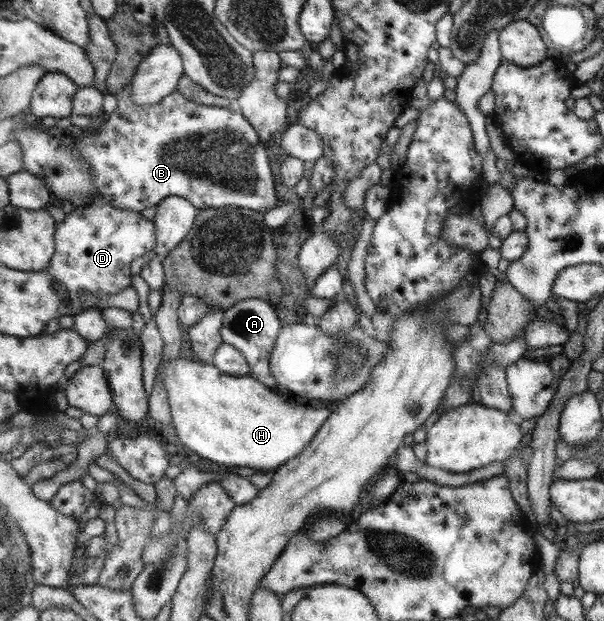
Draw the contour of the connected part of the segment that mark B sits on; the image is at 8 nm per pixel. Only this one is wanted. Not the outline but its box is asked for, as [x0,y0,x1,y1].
[70,84,281,214]

